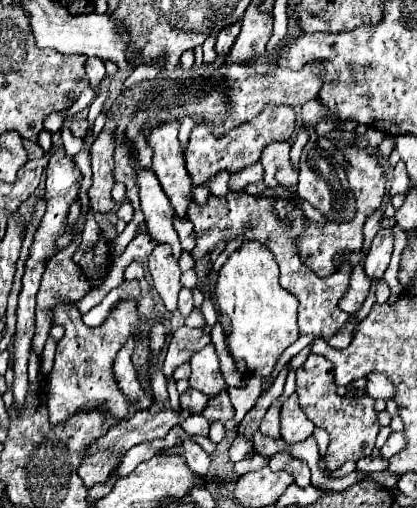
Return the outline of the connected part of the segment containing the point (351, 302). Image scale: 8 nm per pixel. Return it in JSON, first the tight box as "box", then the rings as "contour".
{"box":[338,265,370,313],"contour":[[[356,265],[352,271],[350,287],[342,297],[342,301],[338,303],[340,309],[344,309],[346,313],[356,313],[362,307],[364,299],[368,297],[368,291],[370,291],[370,279],[366,279],[362,265]]]}

